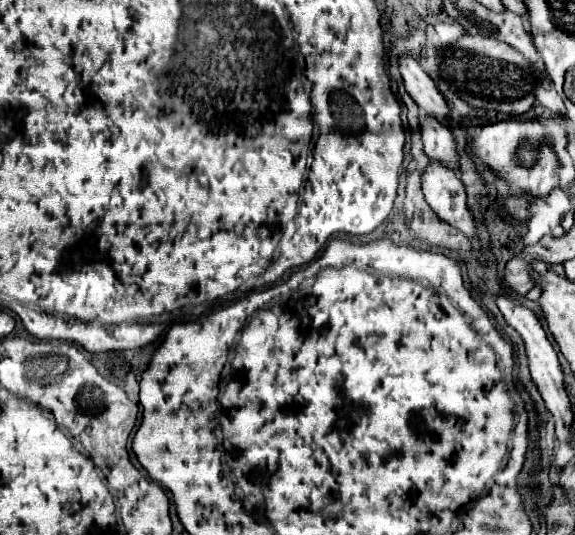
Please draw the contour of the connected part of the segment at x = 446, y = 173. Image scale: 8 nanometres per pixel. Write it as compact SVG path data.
M429 160L421 174L421 188L427 204L439 218L467 236L475 236L475 222L465 204L465 188L451 166L439 166L439 162Z

